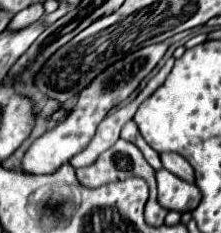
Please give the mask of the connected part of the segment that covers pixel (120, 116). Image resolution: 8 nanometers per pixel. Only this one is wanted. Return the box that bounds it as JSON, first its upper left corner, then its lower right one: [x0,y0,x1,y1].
[83,59,175,153]

